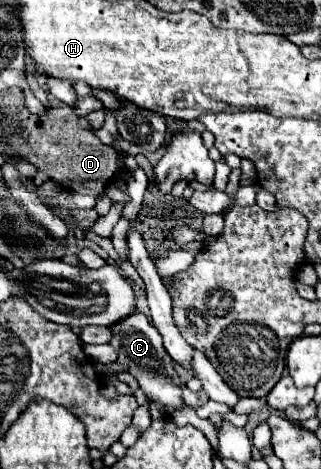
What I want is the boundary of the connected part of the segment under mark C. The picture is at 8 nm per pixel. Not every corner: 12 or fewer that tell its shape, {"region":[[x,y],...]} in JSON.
{"region":[[145,314],[111,326],[111,346],[141,390],[183,406],[171,356]]}

